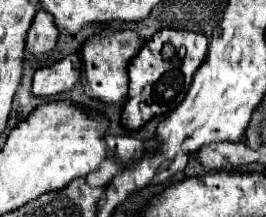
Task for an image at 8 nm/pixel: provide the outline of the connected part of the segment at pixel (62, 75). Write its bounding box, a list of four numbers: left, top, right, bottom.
[32,54,82,98]

